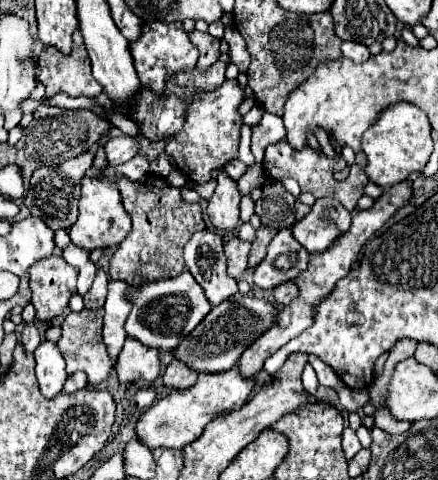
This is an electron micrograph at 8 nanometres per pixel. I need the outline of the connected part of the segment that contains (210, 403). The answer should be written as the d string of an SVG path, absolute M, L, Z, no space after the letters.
M230 368L230 372L218 372L218 376L198 376L198 382L194 386L190 386L188 390L172 390L166 398L160 398L142 414L136 426L138 438L150 448L184 448L186 444L200 438L204 426L210 420L242 408L254 384L254 378L244 378L238 368Z

